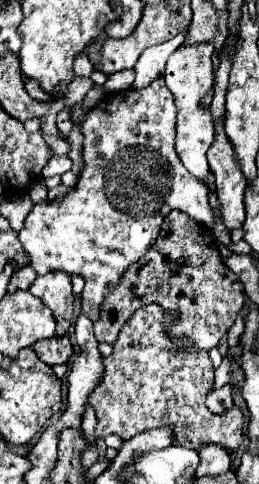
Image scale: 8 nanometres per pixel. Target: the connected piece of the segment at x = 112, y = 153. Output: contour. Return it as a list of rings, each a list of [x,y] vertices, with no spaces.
[[[157,78],[155,82],[151,82],[147,88],[143,90],[125,90],[125,92],[111,92],[105,96],[105,100],[101,100],[87,116],[87,120],[83,122],[81,126],[81,134],[83,134],[83,172],[79,174],[77,178],[77,184],[75,184],[75,190],[69,192],[65,196],[65,200],[61,204],[57,204],[55,200],[48,203],[47,199],[35,204],[31,214],[27,216],[25,220],[25,226],[23,230],[19,232],[19,240],[23,244],[23,248],[29,252],[31,256],[31,268],[37,272],[37,274],[45,274],[45,272],[53,272],[53,270],[63,270],[63,272],[69,272],[69,274],[79,274],[83,280],[85,280],[85,288],[81,292],[81,312],[85,316],[89,316],[93,322],[99,318],[99,310],[101,310],[101,304],[105,302],[105,296],[117,288],[119,284],[119,278],[121,274],[131,266],[135,264],[145,252],[147,248],[153,246],[153,242],[157,240],[157,234],[159,234],[159,228],[161,228],[161,222],[163,218],[171,212],[171,210],[181,210],[185,214],[189,214],[193,220],[197,220],[199,224],[205,224],[205,226],[211,226],[213,222],[213,212],[209,208],[209,190],[203,182],[199,182],[193,174],[187,172],[187,168],[183,168],[181,160],[177,158],[177,152],[175,152],[175,102],[173,102],[173,94],[169,92],[169,88],[165,88],[165,80],[163,78]]]

